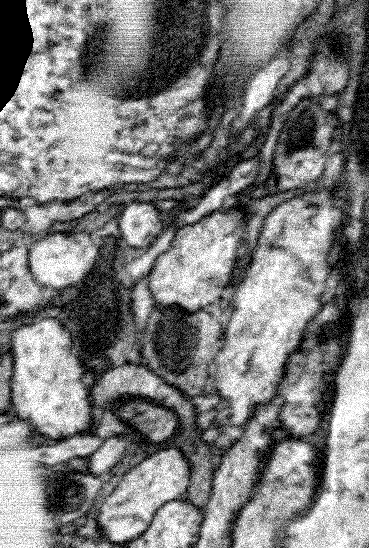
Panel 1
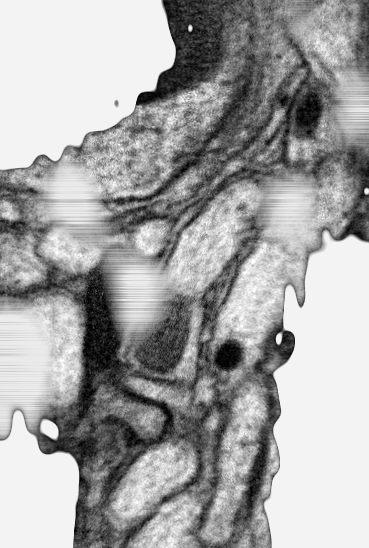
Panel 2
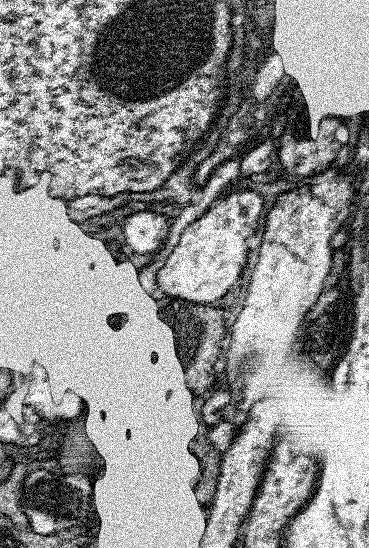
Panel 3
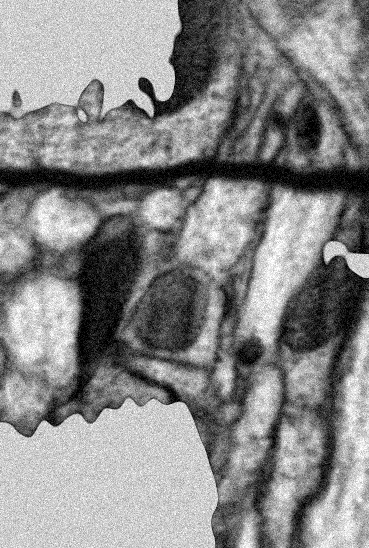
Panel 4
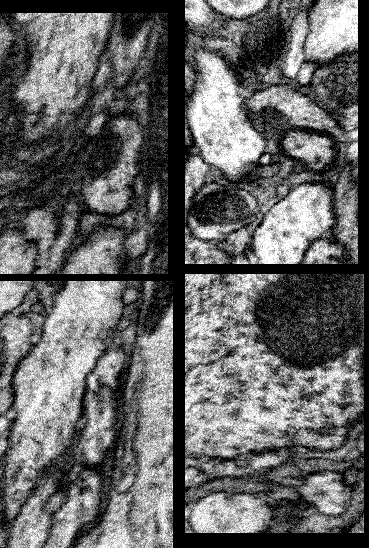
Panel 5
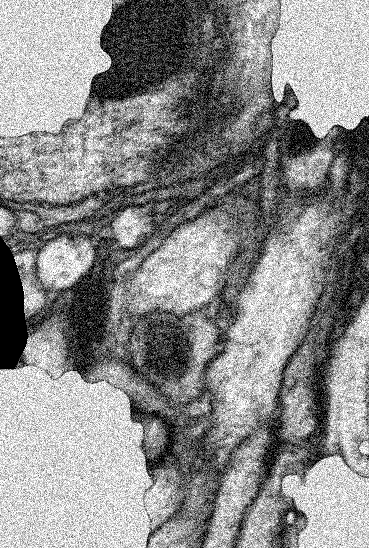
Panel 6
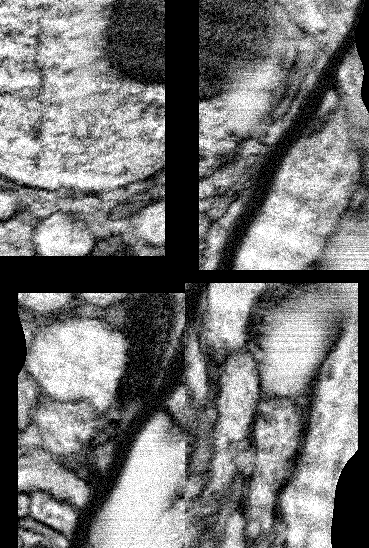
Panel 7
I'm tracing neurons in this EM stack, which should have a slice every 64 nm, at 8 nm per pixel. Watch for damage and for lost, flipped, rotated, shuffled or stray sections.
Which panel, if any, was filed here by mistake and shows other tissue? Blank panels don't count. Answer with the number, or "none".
none

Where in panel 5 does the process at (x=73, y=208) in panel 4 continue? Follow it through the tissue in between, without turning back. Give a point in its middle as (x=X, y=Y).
(x=216, y=518)

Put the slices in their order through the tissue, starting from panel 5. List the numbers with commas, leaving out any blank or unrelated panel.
5, 6, 1, 3, 2, 4, 7

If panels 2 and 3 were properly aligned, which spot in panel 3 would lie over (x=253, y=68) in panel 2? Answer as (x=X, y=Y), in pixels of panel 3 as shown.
(x=248, y=63)

